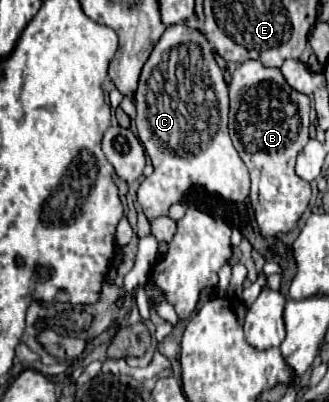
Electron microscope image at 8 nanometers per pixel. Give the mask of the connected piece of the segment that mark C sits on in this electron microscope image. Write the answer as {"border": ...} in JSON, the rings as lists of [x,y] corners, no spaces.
{"border":[[[184,23],[166,27],[160,41],[154,45],[148,61],[142,67],[138,91],[134,93],[136,103],[136,129],[148,157],[152,159],[152,175],[146,177],[138,189],[138,203],[144,215],[152,221],[156,217],[168,215],[172,203],[178,203],[190,187],[204,187],[210,193],[222,195],[228,201],[244,201],[250,193],[248,169],[236,153],[228,135],[228,85],[222,77],[220,67],[214,61],[214,51],[208,39],[186,27]]]}

